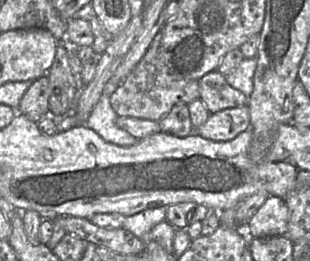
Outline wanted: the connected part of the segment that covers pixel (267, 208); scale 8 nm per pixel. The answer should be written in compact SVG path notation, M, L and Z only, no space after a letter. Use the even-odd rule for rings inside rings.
M269 196L250 218L244 231L249 238L283 236L287 232L288 219L286 201Z

